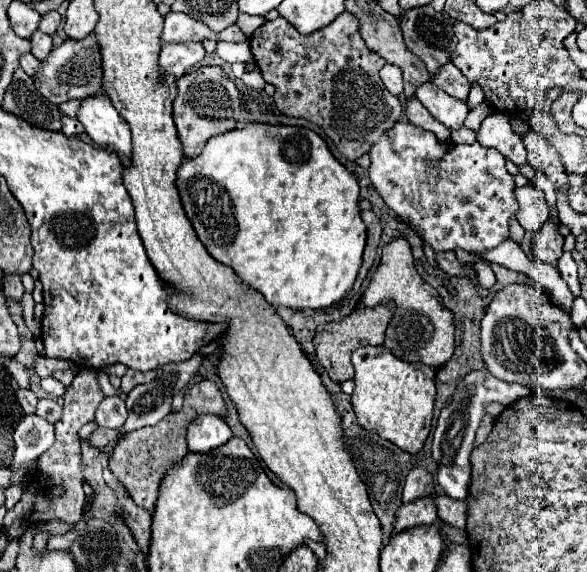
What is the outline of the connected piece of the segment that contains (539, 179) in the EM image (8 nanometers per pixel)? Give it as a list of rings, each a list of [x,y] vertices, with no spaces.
[[[538,172],[533,177],[532,183],[545,193],[545,198],[550,209],[550,217],[554,220],[555,223],[559,224],[560,221],[556,208],[556,192],[552,182],[549,181],[545,174]]]

